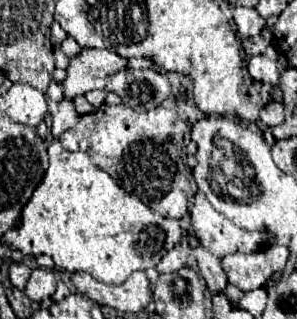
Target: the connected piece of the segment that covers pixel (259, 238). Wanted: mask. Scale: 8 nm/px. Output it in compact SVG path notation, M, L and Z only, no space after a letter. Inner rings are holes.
M201 192L195 194L191 206L191 226L201 246L219 258L237 250L253 252L265 244L265 238L269 238L265 232L249 232L229 222L207 202Z

